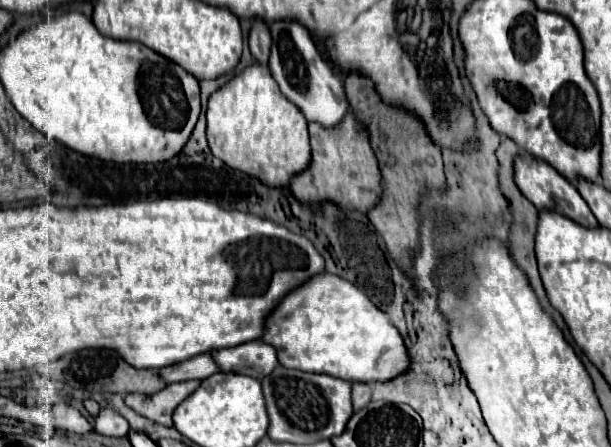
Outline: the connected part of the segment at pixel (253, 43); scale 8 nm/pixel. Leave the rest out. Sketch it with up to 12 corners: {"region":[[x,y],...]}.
{"region":[[253,19],[249,49],[257,61],[267,63],[271,47],[269,27]]}

